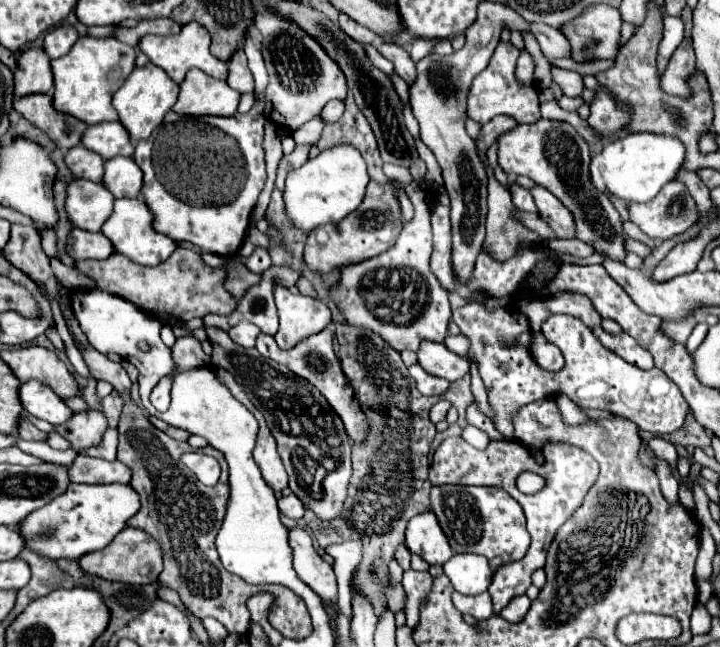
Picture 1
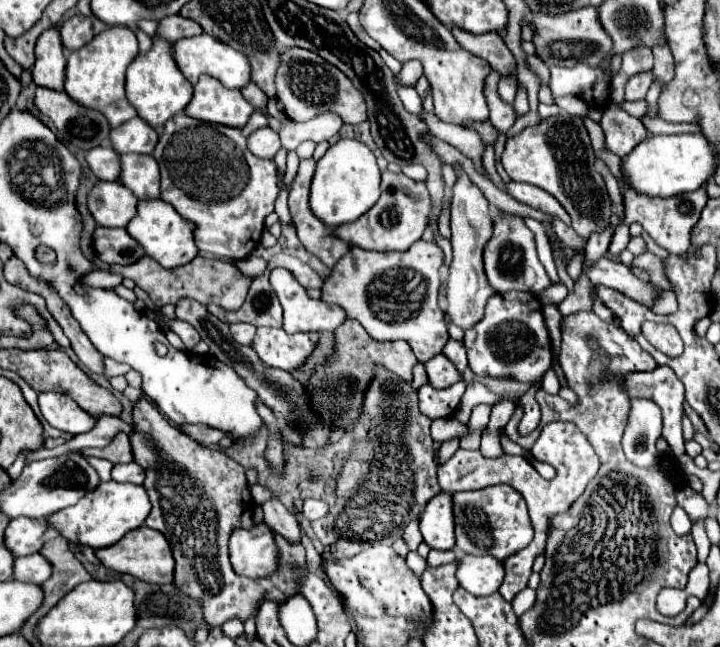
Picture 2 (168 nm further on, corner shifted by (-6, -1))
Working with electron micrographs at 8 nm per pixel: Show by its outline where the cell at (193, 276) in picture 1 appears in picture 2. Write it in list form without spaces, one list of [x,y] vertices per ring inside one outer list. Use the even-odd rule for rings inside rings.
[[[144,257],[142,261],[134,263],[134,265],[126,265],[126,267],[114,265],[114,267],[110,267],[110,271],[132,279],[142,291],[148,293],[154,307],[176,303],[182,297],[190,297],[202,305],[216,303],[216,305],[224,307],[226,311],[234,311],[234,309],[242,307],[246,293],[250,289],[250,283],[252,283],[250,277],[240,273],[236,263],[222,261],[222,259],[208,259],[208,257],[196,257],[192,263],[182,265],[178,269],[164,269],[152,257]]]

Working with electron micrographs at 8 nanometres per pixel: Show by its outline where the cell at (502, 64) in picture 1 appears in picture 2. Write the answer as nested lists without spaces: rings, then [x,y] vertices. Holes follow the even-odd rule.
[[[492,71],[490,77],[486,79],[486,99],[488,99],[488,105],[490,105],[490,121],[492,125],[496,127],[498,133],[506,133],[514,121],[516,121],[516,113],[514,113],[514,107],[512,105],[506,105],[500,101],[498,93],[496,93],[496,87],[498,87],[498,73]]]

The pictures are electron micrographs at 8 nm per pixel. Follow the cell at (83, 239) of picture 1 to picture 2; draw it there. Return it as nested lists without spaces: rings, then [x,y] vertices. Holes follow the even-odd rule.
[[[98,227],[94,231],[94,249],[98,257],[110,265],[132,265],[146,257],[146,251],[134,241],[126,229]]]

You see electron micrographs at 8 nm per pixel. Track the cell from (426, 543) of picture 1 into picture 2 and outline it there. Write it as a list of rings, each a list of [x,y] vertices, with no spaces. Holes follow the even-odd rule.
[[[440,491],[432,497],[420,515],[420,531],[424,541],[432,549],[452,549],[454,547],[454,513],[452,513],[452,493]]]

